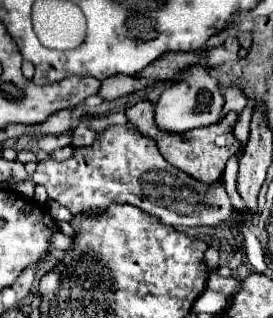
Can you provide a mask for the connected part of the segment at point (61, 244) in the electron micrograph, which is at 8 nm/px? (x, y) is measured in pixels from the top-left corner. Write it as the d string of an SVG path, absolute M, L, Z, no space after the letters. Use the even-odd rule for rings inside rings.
M56 232L51 238L50 252L53 252L57 256L56 260L63 260L65 252L72 247L72 244L72 237L66 236L61 232Z

